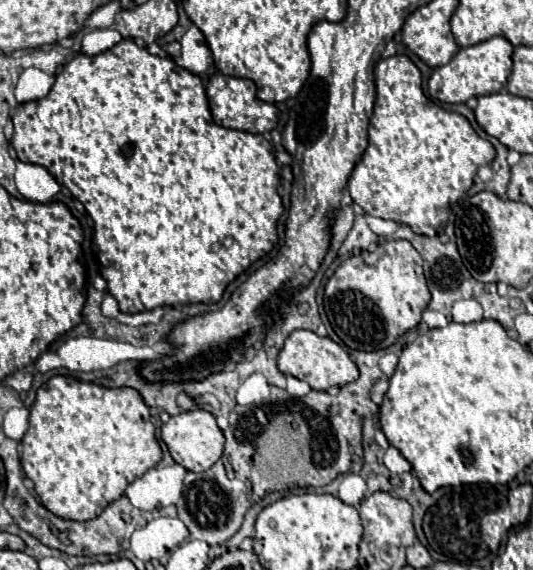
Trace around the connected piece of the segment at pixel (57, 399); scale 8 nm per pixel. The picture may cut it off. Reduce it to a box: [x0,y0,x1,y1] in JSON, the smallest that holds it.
[21,376,161,520]

